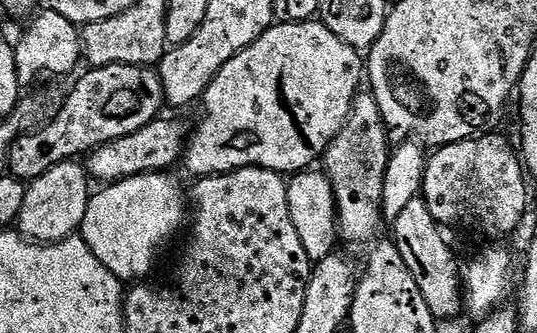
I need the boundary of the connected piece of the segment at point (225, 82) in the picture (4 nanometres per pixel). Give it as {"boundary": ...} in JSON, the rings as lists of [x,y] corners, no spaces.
{"boundary":[[[289,20],[279,21],[277,24],[269,26],[266,31],[259,36],[248,48],[236,52],[224,68],[220,68],[218,75],[208,84],[208,88],[202,94],[200,107],[202,106],[202,119],[198,122],[198,127],[194,130],[194,135],[190,138],[190,147],[186,150],[186,170],[190,174],[195,174],[195,179],[201,180],[220,174],[231,174],[234,170],[245,170],[248,166],[259,166],[262,170],[274,170],[277,174],[283,176],[293,176],[299,172],[305,171],[314,162],[314,157],[323,155],[330,141],[342,130],[350,115],[350,109],[355,98],[360,92],[358,85],[363,85],[364,72],[362,76],[362,58],[357,49],[339,37],[322,20],[311,20],[309,22],[292,22]]]}

